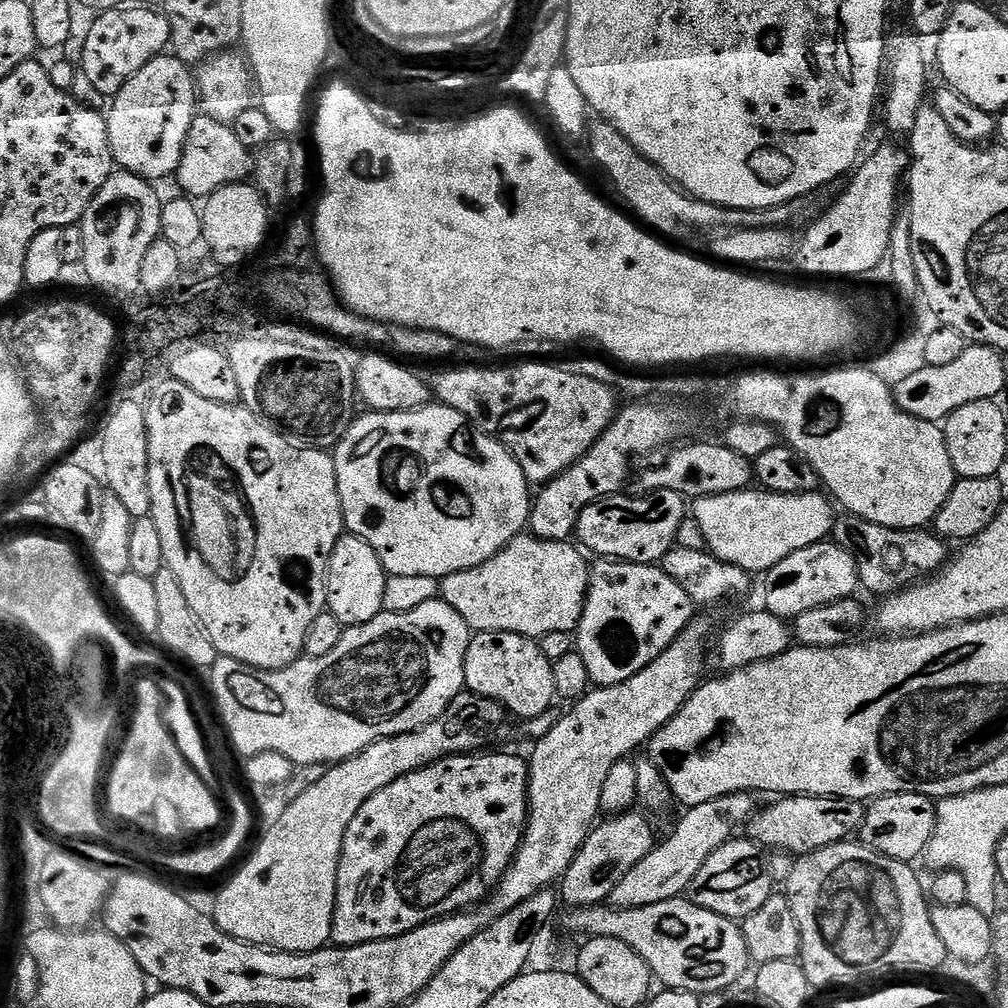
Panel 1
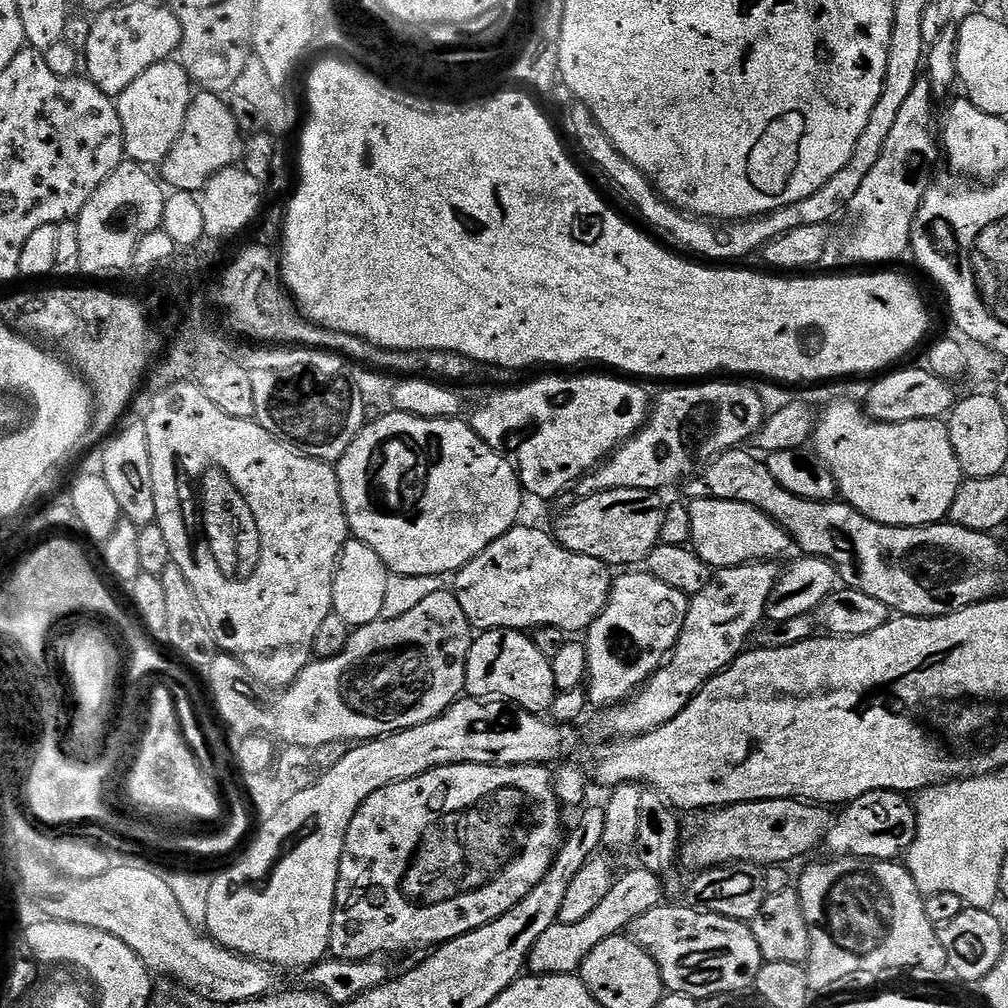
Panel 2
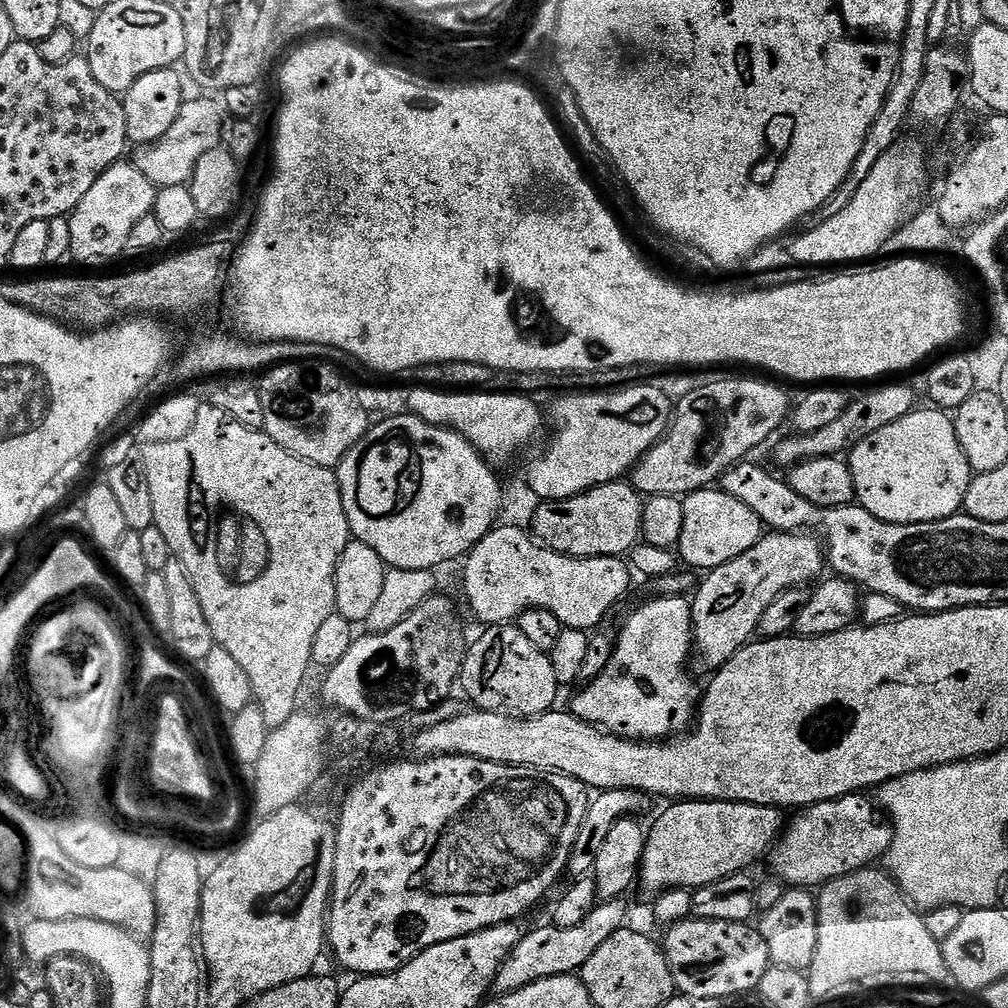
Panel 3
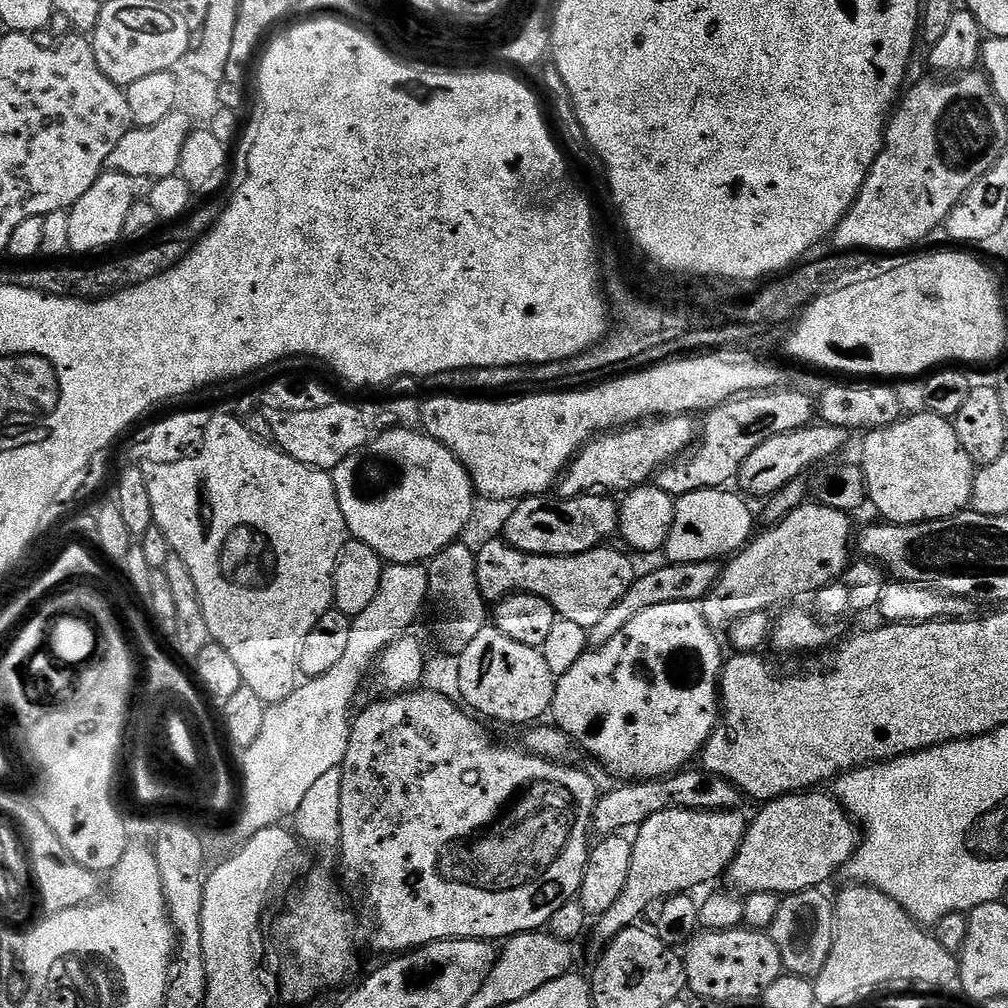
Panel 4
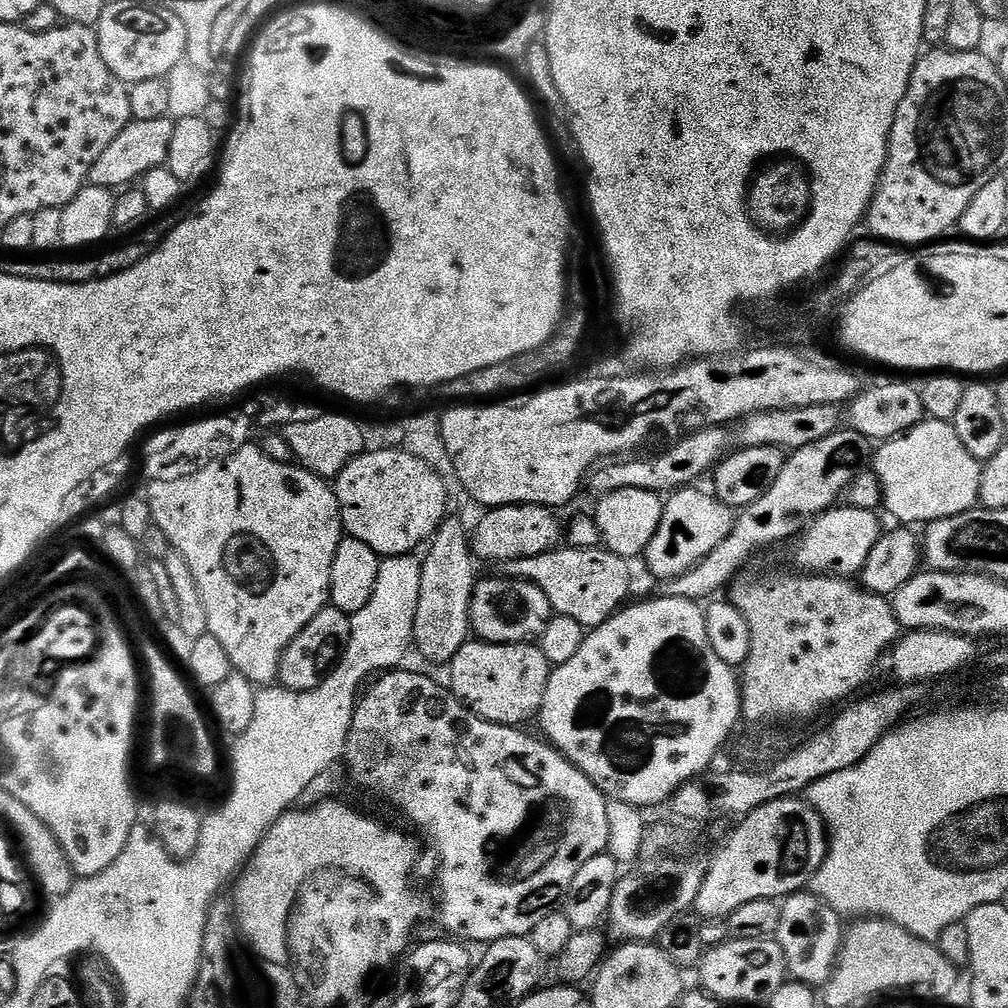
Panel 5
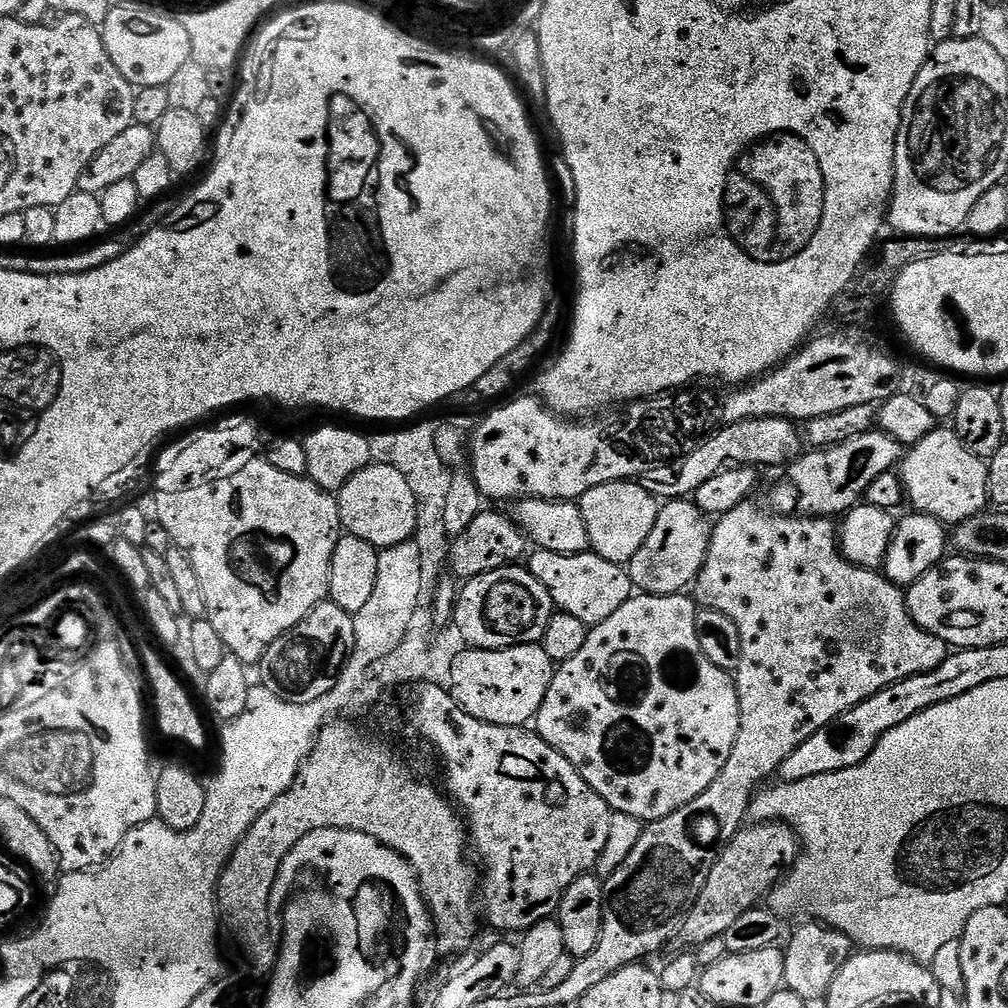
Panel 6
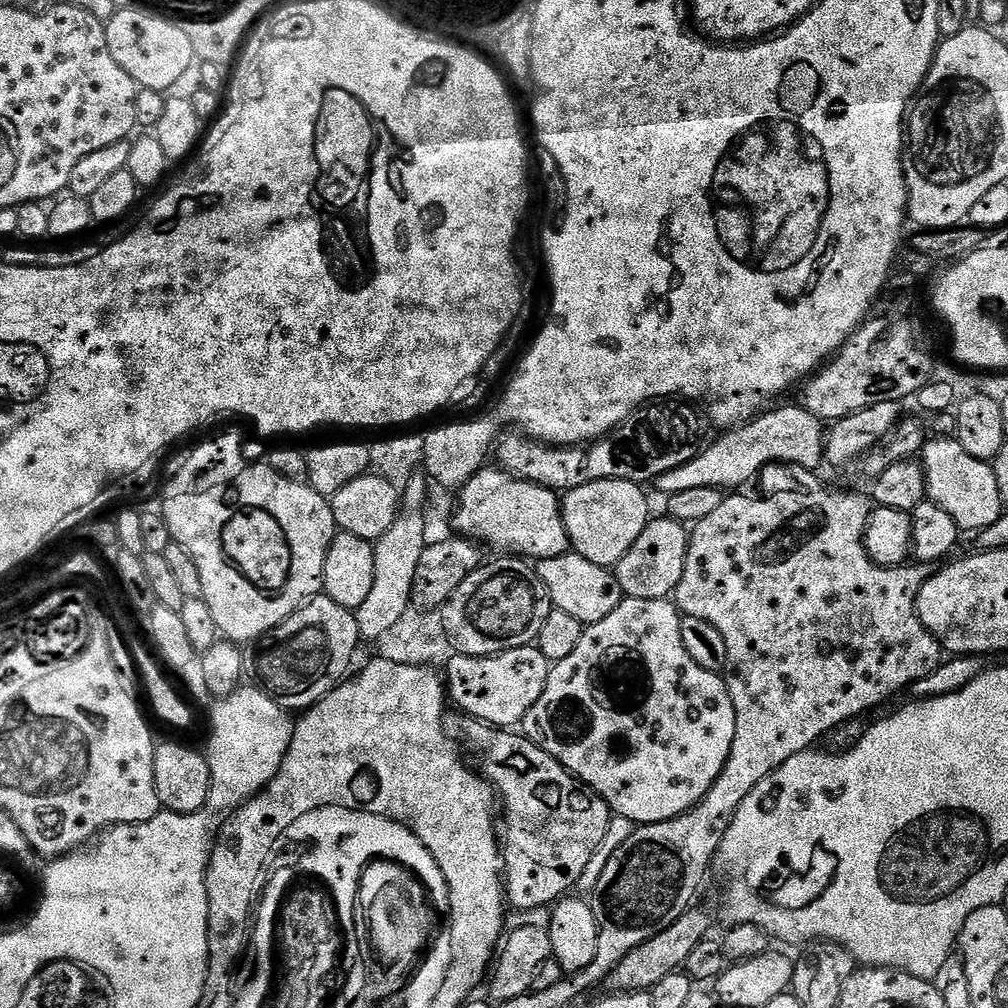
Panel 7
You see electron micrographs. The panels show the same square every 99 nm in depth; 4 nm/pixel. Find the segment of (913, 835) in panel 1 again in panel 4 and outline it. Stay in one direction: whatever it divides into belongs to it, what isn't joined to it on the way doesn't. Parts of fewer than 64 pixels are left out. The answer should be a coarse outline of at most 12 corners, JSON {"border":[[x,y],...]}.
{"border":[[824,790],[769,800],[726,880],[820,888],[862,839]]}

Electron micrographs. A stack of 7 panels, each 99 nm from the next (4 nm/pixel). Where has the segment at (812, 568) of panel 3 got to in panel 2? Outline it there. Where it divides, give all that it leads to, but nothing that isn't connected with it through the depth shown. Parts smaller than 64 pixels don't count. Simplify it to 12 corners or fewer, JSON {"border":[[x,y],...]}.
{"border":[[775,561],[713,571],[668,659],[603,713],[609,737],[682,714],[765,619]]}

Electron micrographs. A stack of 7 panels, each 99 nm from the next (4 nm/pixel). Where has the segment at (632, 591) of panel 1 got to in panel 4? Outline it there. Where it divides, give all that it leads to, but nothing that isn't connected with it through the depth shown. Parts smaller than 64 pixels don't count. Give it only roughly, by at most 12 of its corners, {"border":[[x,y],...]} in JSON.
{"border":[[700,604],[642,610],[550,716],[620,782],[687,769],[722,716]]}

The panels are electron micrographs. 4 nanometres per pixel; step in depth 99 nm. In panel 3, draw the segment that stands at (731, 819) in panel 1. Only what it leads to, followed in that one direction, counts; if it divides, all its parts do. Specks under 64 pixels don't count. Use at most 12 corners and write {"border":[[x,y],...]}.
{"border":[[623,899],[573,928],[525,931],[496,975],[505,996],[579,973],[625,927]]}

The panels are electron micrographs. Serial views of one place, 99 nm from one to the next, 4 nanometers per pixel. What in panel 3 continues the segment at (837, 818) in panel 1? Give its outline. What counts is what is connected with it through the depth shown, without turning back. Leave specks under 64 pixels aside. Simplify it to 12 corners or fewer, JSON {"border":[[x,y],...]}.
{"border":[[681,800],[647,829],[652,898],[749,871],[779,808]]}

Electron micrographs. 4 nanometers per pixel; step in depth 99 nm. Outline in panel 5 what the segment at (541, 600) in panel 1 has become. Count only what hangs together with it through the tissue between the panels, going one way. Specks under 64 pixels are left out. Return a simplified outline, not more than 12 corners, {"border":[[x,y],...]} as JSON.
{"border":[[603,546],[511,561],[586,630],[625,607],[631,563]]}

